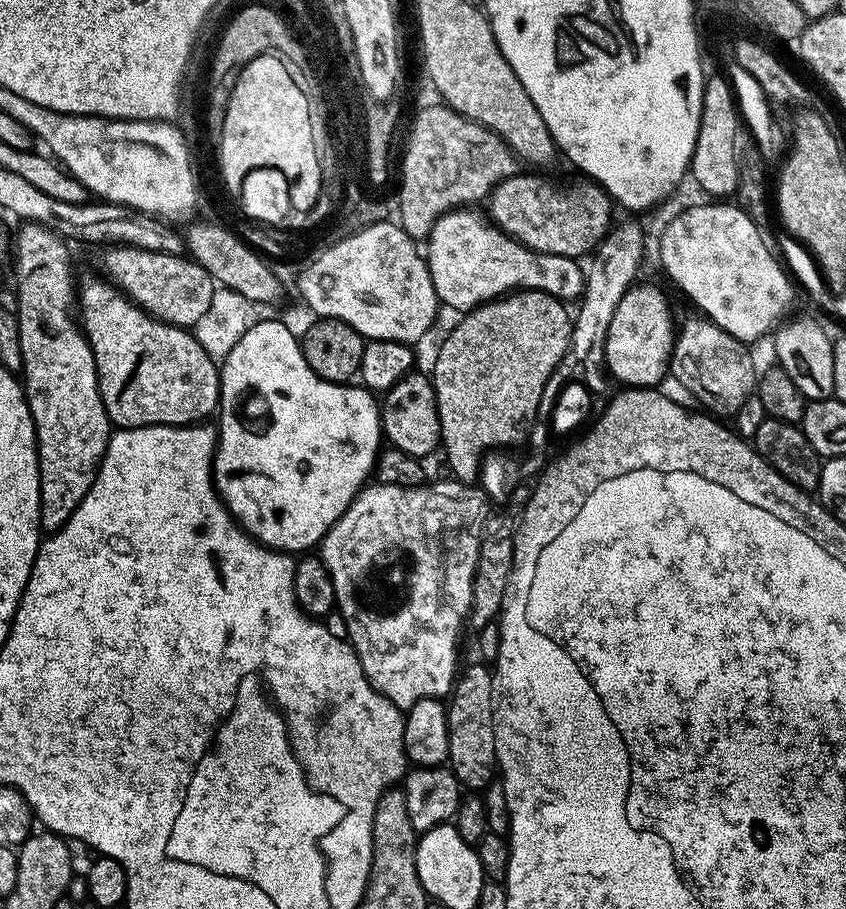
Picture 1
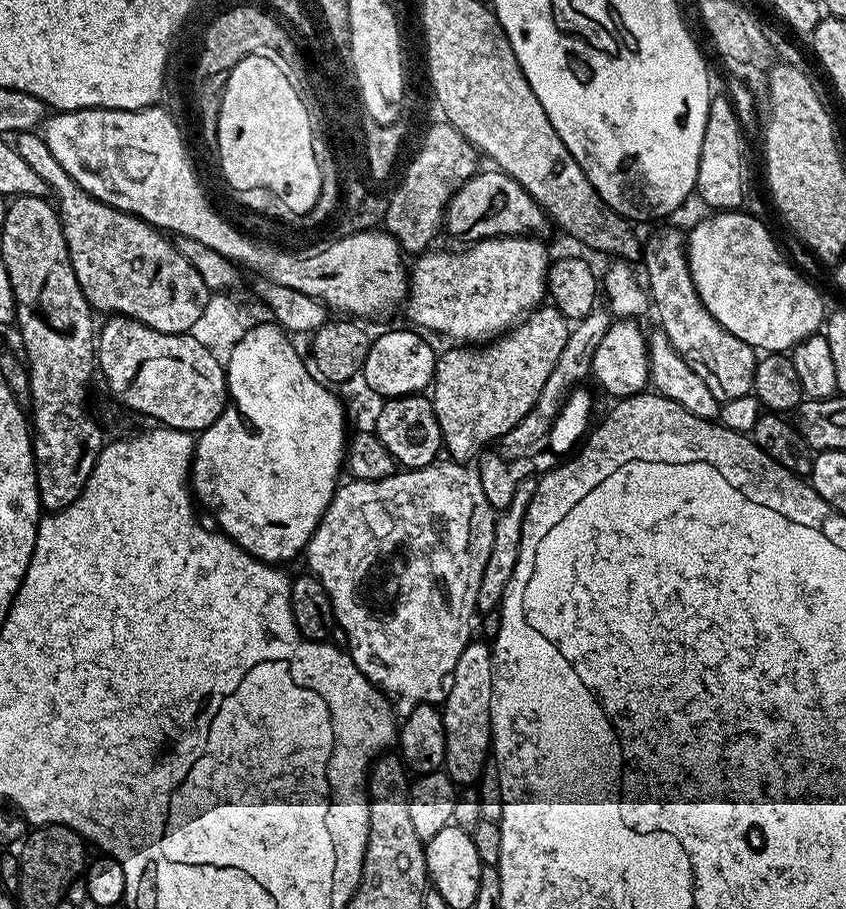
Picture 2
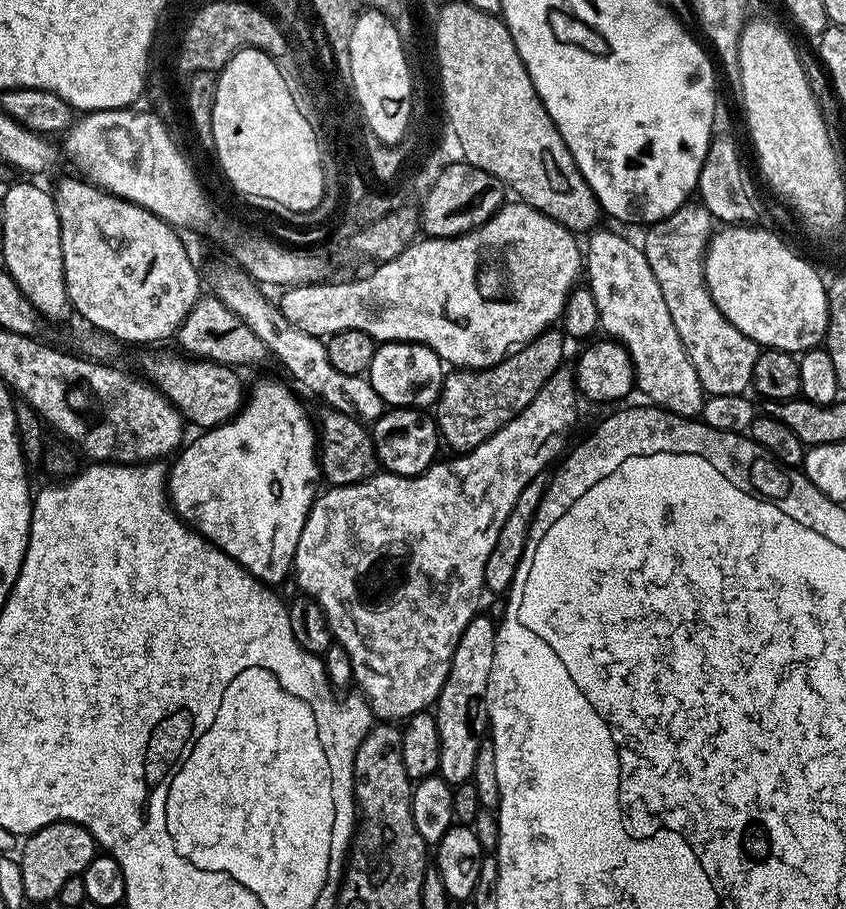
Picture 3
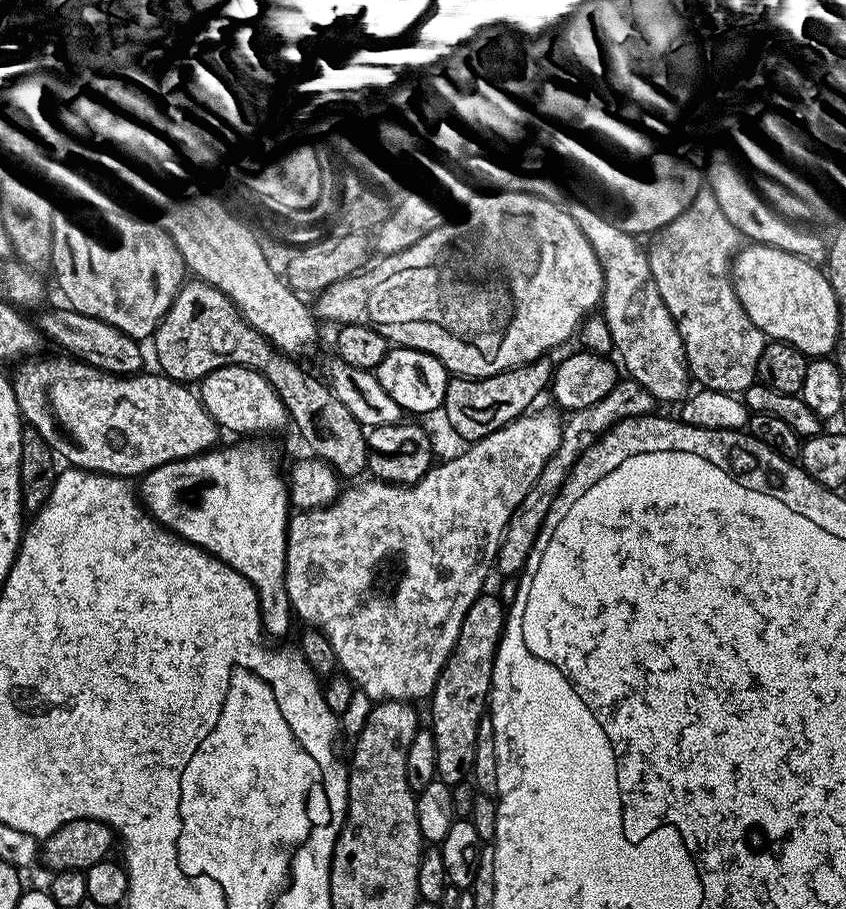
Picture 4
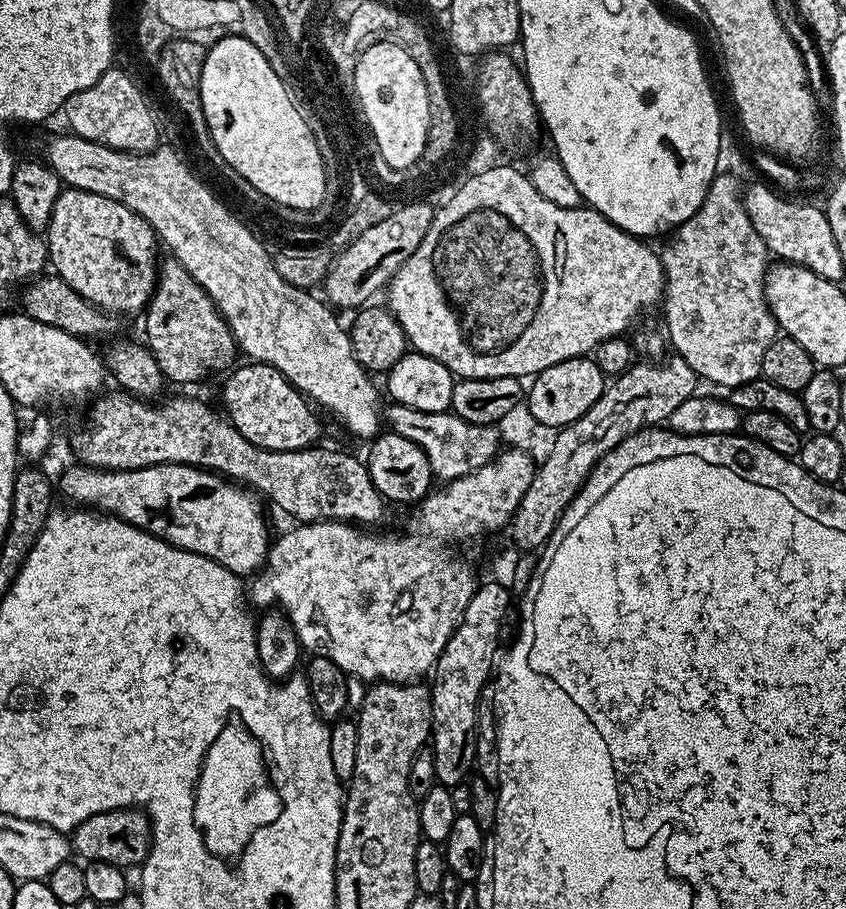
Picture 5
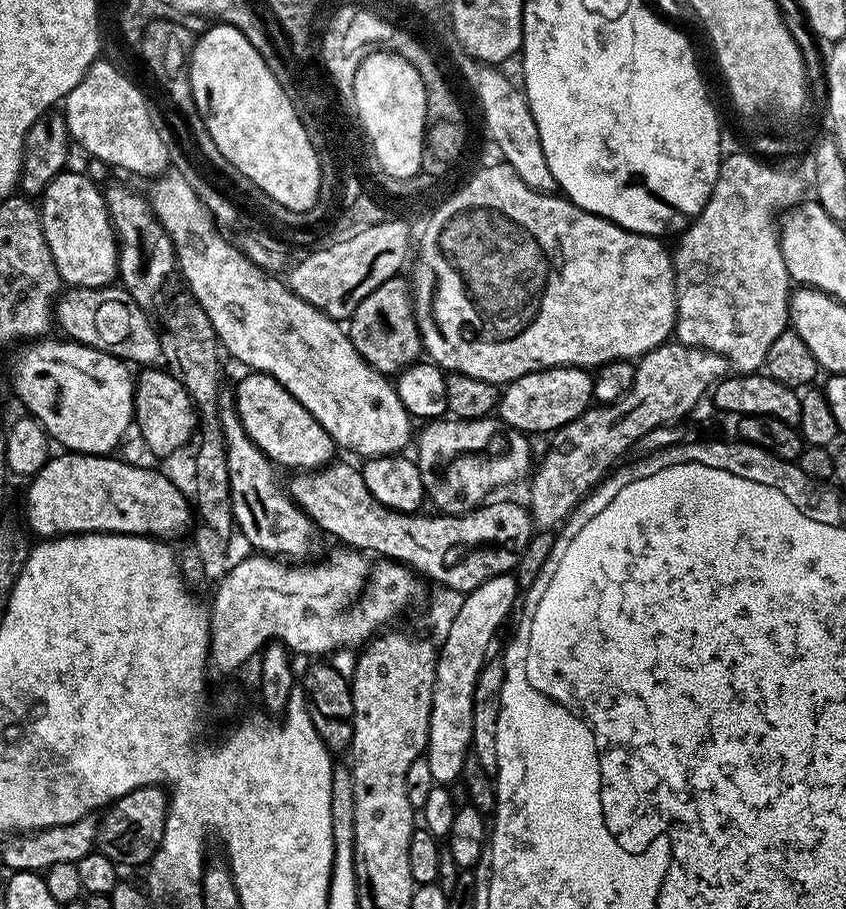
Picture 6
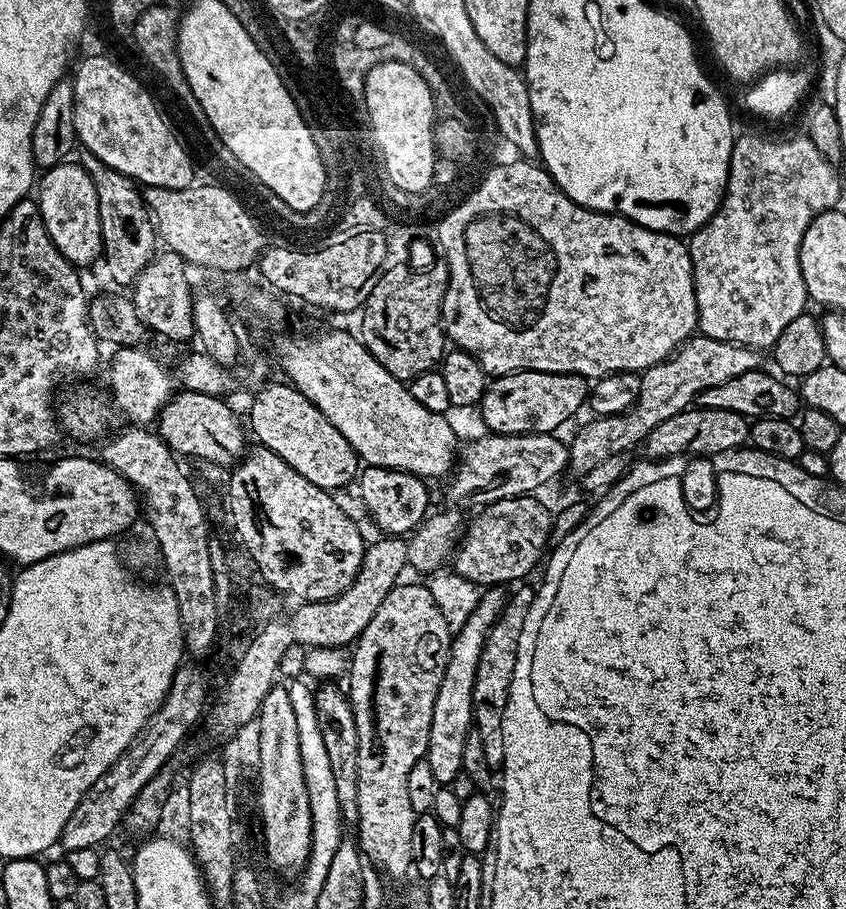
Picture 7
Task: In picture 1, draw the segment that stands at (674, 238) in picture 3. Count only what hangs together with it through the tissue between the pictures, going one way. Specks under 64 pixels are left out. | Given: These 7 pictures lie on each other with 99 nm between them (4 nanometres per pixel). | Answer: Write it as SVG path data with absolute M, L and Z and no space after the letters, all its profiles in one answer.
M695 315L681 328L679 325L675 333L670 376L701 404L697 404L701 409L707 410L713 417L735 417L742 402L746 402L746 398L755 393L758 367L752 361L748 353L749 345L745 341L734 338L703 315Z

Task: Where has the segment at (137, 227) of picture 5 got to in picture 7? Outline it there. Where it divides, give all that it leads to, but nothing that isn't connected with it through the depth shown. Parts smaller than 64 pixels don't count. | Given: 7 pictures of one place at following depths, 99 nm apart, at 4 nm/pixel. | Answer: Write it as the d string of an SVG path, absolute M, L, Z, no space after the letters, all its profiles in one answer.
M65 162L47 169L39 177L38 203L42 222L58 250L77 269L84 270L87 264L101 259L100 223L98 222L98 194L94 190L94 182L90 182L90 174L79 163Z

